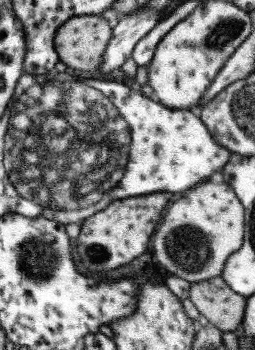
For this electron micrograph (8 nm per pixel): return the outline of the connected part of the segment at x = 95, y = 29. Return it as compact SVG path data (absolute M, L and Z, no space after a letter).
M102 16L70 17L56 29L53 43L58 61L67 69L97 71L110 33L111 28Z

